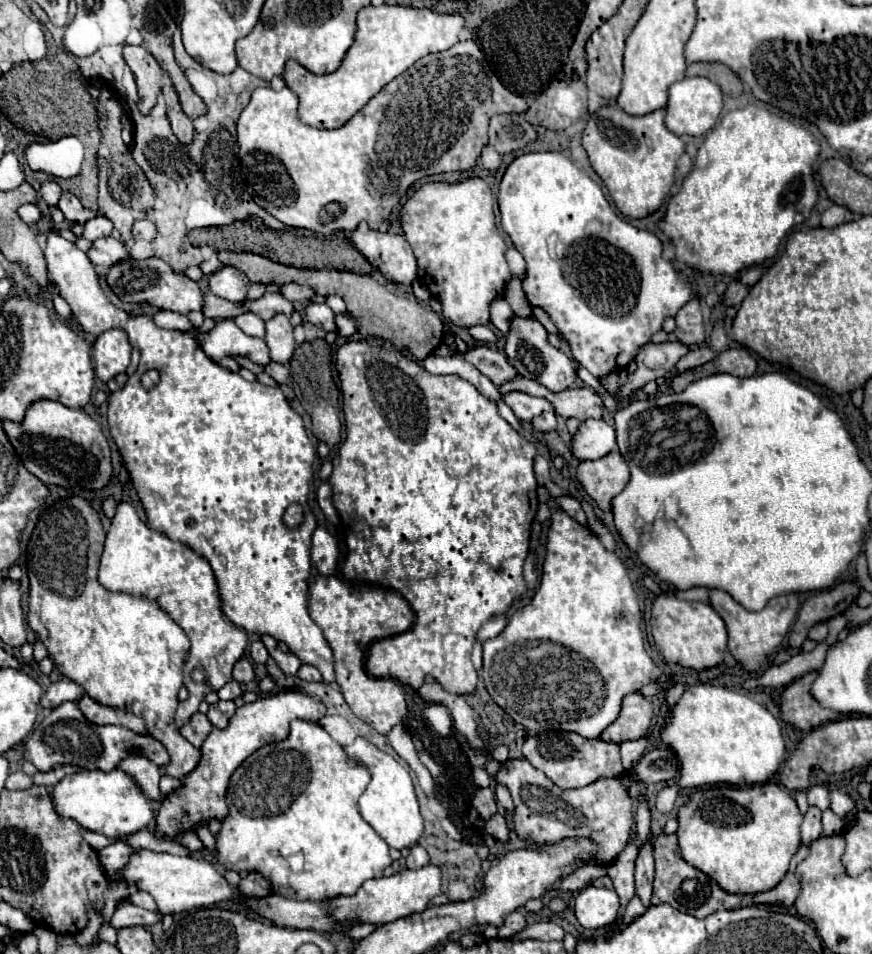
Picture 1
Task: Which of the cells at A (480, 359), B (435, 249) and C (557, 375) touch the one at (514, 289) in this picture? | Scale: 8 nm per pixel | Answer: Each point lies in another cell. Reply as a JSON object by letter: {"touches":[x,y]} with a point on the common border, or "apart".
{"A":"apart","B":{"touches":[504,285]},"C":{"touches":[521,315]}}

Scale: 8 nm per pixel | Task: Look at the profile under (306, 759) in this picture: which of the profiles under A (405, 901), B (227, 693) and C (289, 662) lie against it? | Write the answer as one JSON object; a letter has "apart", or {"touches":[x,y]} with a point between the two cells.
{"A":{"touches":[359,889]},"B":"apart","C":"apart"}

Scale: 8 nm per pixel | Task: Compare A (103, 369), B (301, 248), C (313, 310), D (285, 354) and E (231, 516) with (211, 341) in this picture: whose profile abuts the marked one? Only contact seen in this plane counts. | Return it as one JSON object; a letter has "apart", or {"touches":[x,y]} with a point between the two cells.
{"A":"apart","B":"apart","C":"apart","D":{"touches":[268,349]},"E":{"touches":[209,357]}}

